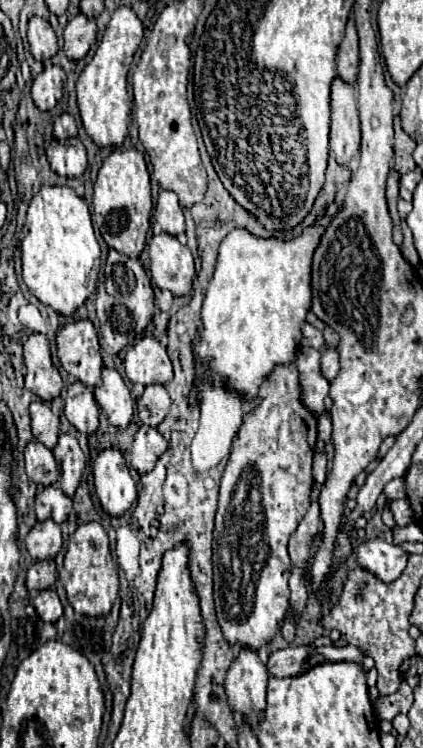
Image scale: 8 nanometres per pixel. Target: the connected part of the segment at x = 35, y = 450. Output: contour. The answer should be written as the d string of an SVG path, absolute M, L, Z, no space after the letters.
M31 441L25 449L25 471L33 483L43 487L57 483L59 479L59 467L51 449L39 441Z

